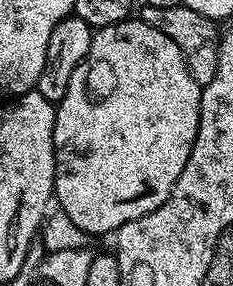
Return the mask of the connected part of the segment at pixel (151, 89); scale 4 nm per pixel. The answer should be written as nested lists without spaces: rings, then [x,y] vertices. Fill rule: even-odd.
[[[127,19],[97,30],[92,39],[92,47],[88,51],[85,61],[72,71],[72,83],[68,83],[68,91],[62,101],[57,102],[54,114],[54,197],[57,208],[76,223],[86,233],[113,234],[124,223],[132,219],[140,219],[152,211],[156,211],[172,195],[172,187],[176,187],[176,179],[180,179],[180,171],[184,171],[184,163],[188,163],[188,155],[194,146],[196,131],[198,130],[198,108],[202,98],[203,86],[192,79],[188,67],[184,63],[184,55],[180,55],[180,47],[168,39],[156,27],[141,19]]]

